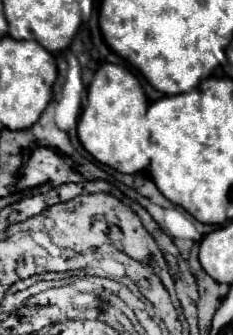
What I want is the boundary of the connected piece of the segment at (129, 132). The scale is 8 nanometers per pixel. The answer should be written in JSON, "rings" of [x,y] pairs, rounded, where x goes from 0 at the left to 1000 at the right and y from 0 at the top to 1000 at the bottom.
{"rings":[[[442,188],[373,278],[373,310],[330,370],[348,433],[442,493],[519,516],[597,516],[639,499],[639,385],[605,373],[631,337],[631,290],[597,236],[528,194]]]}

